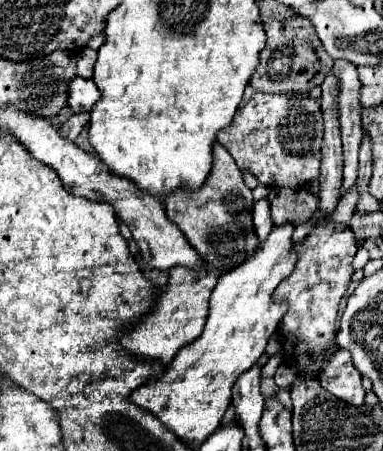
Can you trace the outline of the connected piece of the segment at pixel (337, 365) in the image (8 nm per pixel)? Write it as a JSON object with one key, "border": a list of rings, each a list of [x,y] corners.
{"border":[[[337,350],[337,354],[329,358],[329,366],[321,370],[319,382],[327,392],[331,392],[339,400],[349,402],[353,406],[361,406],[365,400],[365,390],[361,386],[361,374],[353,366],[351,354],[347,350]]]}

